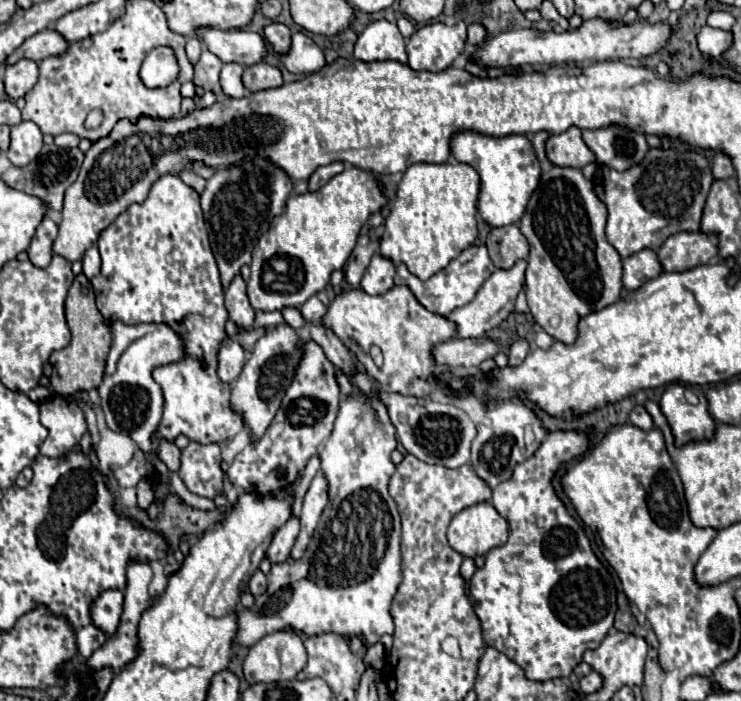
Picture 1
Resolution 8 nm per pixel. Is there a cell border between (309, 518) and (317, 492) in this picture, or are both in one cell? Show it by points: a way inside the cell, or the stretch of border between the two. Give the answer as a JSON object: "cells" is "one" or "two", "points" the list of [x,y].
{"cells":"one","points":[[309,503]]}

